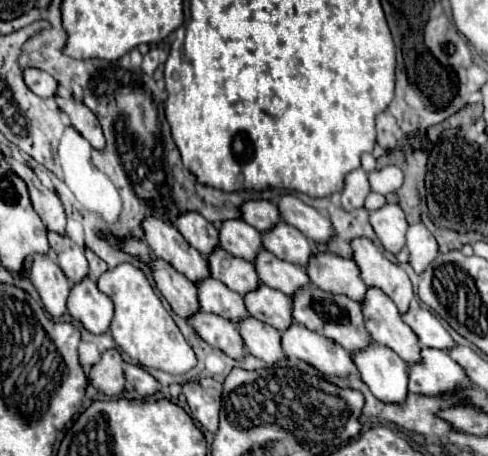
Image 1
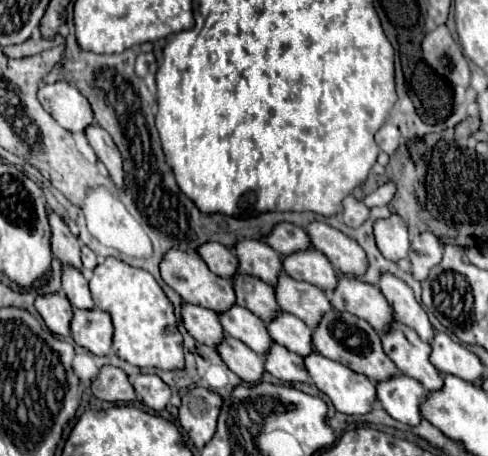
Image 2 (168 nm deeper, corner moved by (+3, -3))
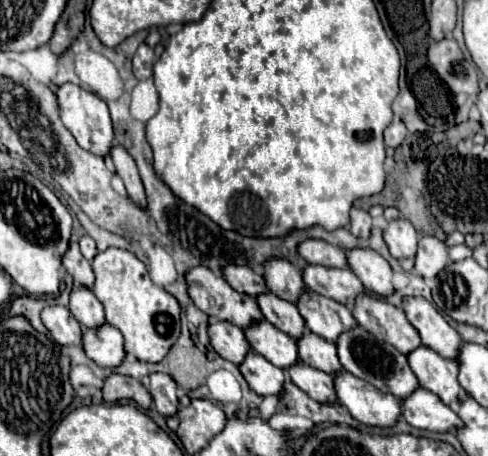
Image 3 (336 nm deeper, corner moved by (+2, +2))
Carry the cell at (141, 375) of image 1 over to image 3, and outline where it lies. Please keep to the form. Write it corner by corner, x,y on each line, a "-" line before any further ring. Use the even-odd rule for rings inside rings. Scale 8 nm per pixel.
150,374
148,386
154,408
164,416
174,416
178,410
178,396
176,396
176,382
168,374

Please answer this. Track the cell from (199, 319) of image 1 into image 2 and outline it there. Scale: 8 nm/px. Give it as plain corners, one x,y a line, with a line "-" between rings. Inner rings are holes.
225,335
225,341
217,347
217,353
225,361
225,365
245,383
255,385
261,381
265,371
265,359
257,357
257,353
253,353
243,341

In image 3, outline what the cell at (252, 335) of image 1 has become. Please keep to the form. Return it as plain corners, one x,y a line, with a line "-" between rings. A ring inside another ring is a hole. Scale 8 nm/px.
298,360
298,364
292,364
286,372
290,374
290,380
298,388
302,388
310,398
324,404
336,404
336,392
330,374
310,368
302,360

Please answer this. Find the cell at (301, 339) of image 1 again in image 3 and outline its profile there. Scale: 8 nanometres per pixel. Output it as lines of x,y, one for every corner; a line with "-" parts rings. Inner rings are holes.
342,370
334,374
334,390
338,402
362,424
368,426
392,426
400,414
400,400
390,396
390,392
380,392
366,380
350,376

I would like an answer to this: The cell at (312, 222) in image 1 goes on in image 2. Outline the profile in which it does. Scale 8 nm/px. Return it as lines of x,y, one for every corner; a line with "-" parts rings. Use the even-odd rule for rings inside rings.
313,221
307,233
313,241
313,247
323,251
337,271
341,271
343,275
351,275
351,277
365,275
369,267
367,253
361,249
361,245
355,239
319,221

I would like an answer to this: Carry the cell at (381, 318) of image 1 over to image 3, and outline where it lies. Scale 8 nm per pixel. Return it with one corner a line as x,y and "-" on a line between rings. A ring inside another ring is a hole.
422,346
414,348
414,352
408,352
408,364
416,374
420,386
434,392
444,404
460,400
462,388
456,380
458,366
452,360
446,360
428,346

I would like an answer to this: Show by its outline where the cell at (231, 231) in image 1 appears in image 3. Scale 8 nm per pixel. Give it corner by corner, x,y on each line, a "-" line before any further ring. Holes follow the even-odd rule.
266,260
264,280
270,292
288,302
296,302
306,288
300,270
292,266
288,260

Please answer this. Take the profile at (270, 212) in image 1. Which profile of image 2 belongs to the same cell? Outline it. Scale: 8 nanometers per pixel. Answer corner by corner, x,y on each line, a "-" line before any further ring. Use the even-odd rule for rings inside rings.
279,223
277,229
273,229
273,237
269,237
269,241
265,243
269,243
283,257
311,247
311,239
307,231
291,223

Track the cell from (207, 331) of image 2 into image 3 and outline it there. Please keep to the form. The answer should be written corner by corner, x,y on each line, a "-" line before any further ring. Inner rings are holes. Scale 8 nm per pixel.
210,320
208,322
208,336
210,336
210,344
212,348
226,360
240,364
246,356
246,352
250,350
242,328
234,326
234,324
226,324
222,320

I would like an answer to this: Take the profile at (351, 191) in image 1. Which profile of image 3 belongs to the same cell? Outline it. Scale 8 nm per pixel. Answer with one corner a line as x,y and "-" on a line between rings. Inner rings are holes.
352,208
350,212
350,232
360,238
368,238
372,228
372,216
362,208

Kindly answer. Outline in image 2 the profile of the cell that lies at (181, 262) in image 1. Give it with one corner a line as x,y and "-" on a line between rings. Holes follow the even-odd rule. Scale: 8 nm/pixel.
171,249
165,255
165,261
161,263
161,277
163,281
177,291
185,303
193,303
193,305
201,305
205,309
211,309
215,313
225,313
235,305
235,291
233,291
233,283
227,279
217,277
215,273
209,271
209,267
205,265
205,261
191,257
185,251
179,249

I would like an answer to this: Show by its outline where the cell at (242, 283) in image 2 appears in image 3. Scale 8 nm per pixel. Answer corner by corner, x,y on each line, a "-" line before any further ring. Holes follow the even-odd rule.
264,292
256,296
258,308
262,310
264,318
274,324
278,330
282,330
284,334
292,336
292,338
300,338
306,332
306,324
302,320
302,316
298,314
298,308
288,302
282,300
278,296
274,296
272,292

